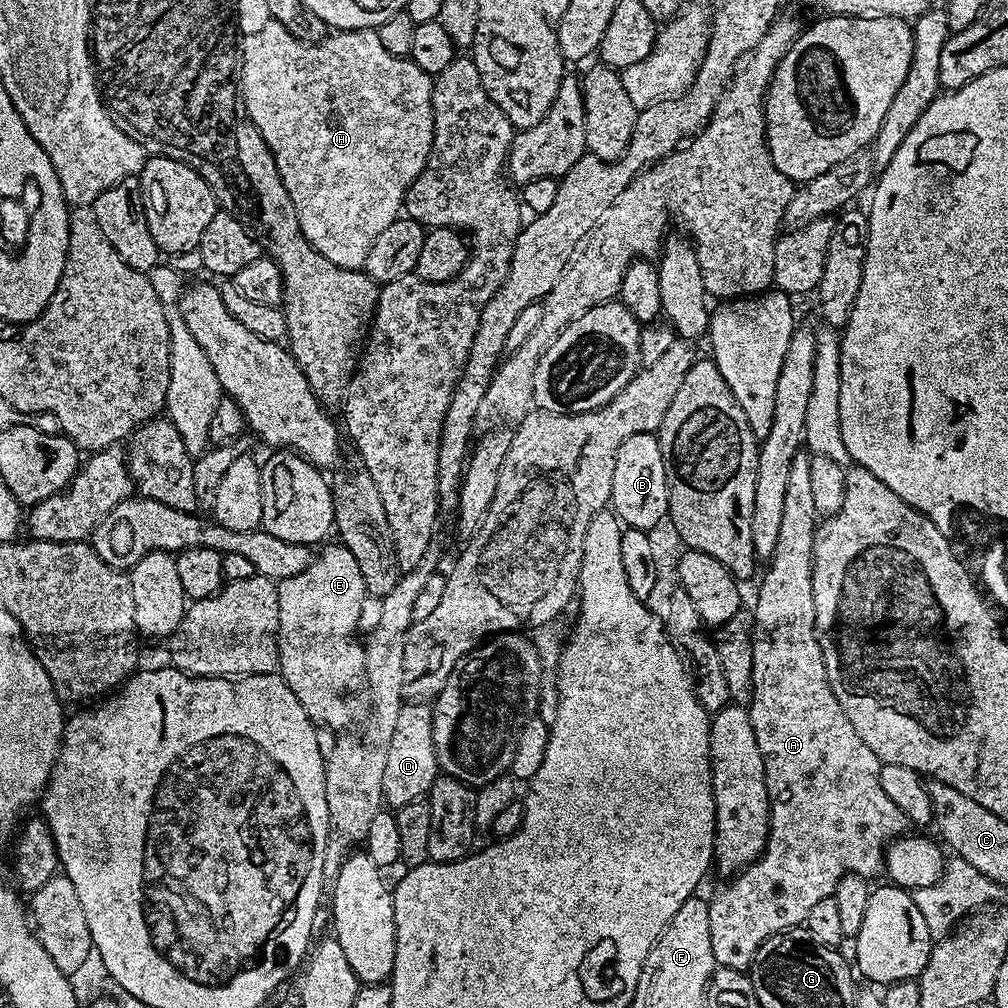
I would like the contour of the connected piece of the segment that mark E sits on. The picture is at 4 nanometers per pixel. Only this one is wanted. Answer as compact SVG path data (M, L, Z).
M333 542L329 548L321 547L319 551L315 553L312 557L312 561L308 563L306 568L302 570L300 574L294 574L292 578L286 578L285 580L279 581L276 585L276 593L278 594L278 622L280 623L280 663L278 665L278 672L279 675L284 679L288 685L291 686L292 692L295 693L296 697L298 698L300 705L306 710L306 714L311 718L313 725L321 726L320 724L325 724L328 728L344 728L340 730L348 730L352 723L355 722L356 719L359 718L360 715L365 715L366 712L366 693L368 692L368 670L366 668L366 658L364 657L364 646L361 640L361 637L358 635L358 626L359 626L359 616L362 610L362 606L366 603L366 596L364 596L364 584L366 584L366 578L362 574L362 570L358 570L358 562L354 562L354 554L350 554L350 550L346 550L343 544L339 542Z

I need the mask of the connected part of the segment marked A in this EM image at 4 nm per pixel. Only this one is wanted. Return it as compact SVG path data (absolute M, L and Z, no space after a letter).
M802 450L794 458L794 463L790 466L790 479L786 485L786 499L784 503L784 509L782 510L782 527L778 533L778 544L774 546L774 554L771 560L767 561L766 567L768 568L764 572L764 581L760 584L760 593L756 596L756 608L754 607L754 631L752 634L752 653L754 654L754 678L752 679L752 699L747 705L748 713L750 714L750 722L754 726L754 738L758 738L758 750L762 750L762 758L764 759L764 773L766 774L766 786L768 787L768 841L764 847L763 852L760 853L757 860L753 864L748 865L747 868L743 869L739 874L733 875L732 880L729 884L724 884L720 889L717 890L713 896L710 896L708 900L708 909L710 910L710 946L714 949L714 958L716 959L717 965L721 968L739 968L741 970L747 970L752 966L752 959L754 954L758 950L758 946L762 946L762 942L766 942L766 938L770 938L775 932L787 932L795 929L797 926L803 925L804 919L810 914L810 909L818 902L822 902L822 898L833 895L836 890L838 882L843 878L847 872L853 872L858 876L865 878L873 878L872 876L881 875L884 872L884 853L889 844L898 836L905 835L906 829L909 827L909 820L904 817L902 810L898 810L898 806L894 806L894 802L890 802L890 797L886 795L886 790L882 790L882 782L880 781L880 766L881 760L879 760L874 754L874 750L870 750L870 746L866 746L866 742L862 742L862 738L858 734L858 730L854 730L854 726L850 722L850 718L846 718L846 714L842 710L842 706L838 702L838 698L834 694L834 690L830 686L828 681L828 667L824 665L824 655L820 649L820 637L816 631L816 615L814 614L814 590L812 589L812 551L814 550L814 534L816 533L816 526L818 523L818 513L814 506L814 490L810 483L810 462L812 456L807 451Z

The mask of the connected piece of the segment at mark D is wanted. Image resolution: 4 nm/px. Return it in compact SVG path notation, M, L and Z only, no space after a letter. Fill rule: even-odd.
M405 702L398 710L398 722L394 722L394 734L390 734L390 746L386 750L386 770L382 770L383 803L395 810L421 799L431 790L437 775L432 708L424 702Z

